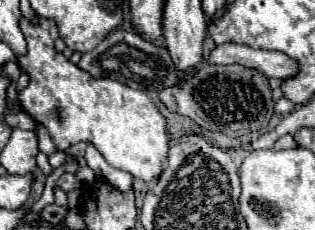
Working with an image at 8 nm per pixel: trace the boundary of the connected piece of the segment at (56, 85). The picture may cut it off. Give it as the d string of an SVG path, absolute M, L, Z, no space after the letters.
M38 16L36 22L30 22L28 18L20 18L20 30L28 42L28 52L18 56L18 68L20 72L28 74L30 82L26 88L18 90L18 102L22 110L26 110L36 124L44 124L48 128L56 148L64 152L78 142L90 142L96 146L96 150L104 156L104 160L110 166L130 172L134 178L140 178L144 182L150 182L152 178L156 178L162 172L162 162L168 156L168 138L166 138L166 120L162 118L154 102L144 92L132 90L130 86L118 80L92 78L86 70L72 64L64 54L56 52L54 20Z

